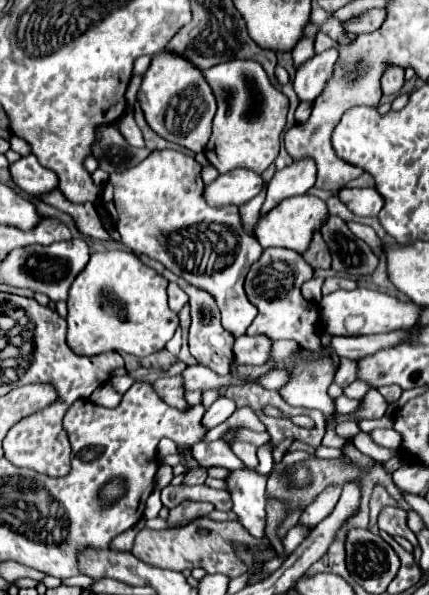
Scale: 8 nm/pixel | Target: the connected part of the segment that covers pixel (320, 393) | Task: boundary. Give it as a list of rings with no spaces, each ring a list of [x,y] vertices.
[[[329,356],[329,360],[317,360],[317,364],[301,364],[301,368],[293,368],[293,372],[289,372],[289,382],[287,382],[283,388],[279,388],[279,394],[281,394],[281,398],[287,400],[287,404],[291,404],[291,406],[317,408],[317,410],[321,410],[321,412],[323,412],[323,418],[325,418],[325,436],[323,436],[321,444],[327,446],[327,448],[337,448],[337,450],[341,450],[341,454],[343,454],[349,462],[353,462],[357,468],[361,468],[363,472],[367,472],[375,462],[373,462],[369,456],[365,456],[365,454],[361,454],[359,450],[355,450],[355,446],[351,446],[347,438],[337,436],[337,432],[335,432],[335,414],[337,414],[337,412],[335,412],[335,402],[333,402],[333,398],[327,394],[329,386],[333,384],[333,378],[335,378],[335,362],[333,362],[331,356]]]

